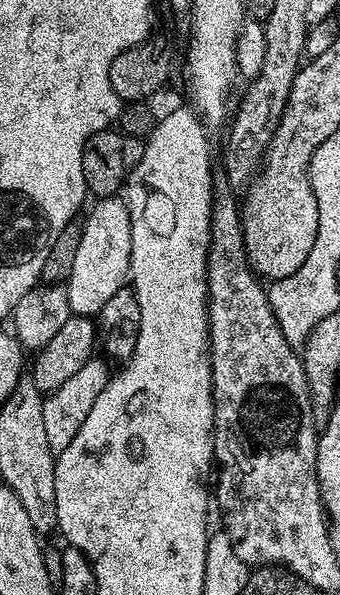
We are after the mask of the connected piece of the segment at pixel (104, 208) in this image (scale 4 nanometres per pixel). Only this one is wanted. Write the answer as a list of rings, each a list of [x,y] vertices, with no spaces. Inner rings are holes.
[[[119,195],[105,196],[95,203],[92,209],[87,209],[88,217],[82,220],[82,242],[78,242],[74,270],[70,270],[66,281],[72,315],[85,318],[98,314],[109,298],[125,287],[130,276],[128,267],[132,253],[132,223],[128,205]]]

